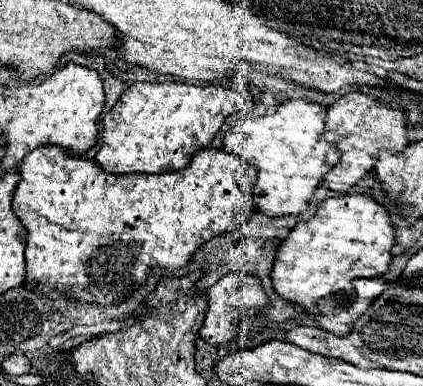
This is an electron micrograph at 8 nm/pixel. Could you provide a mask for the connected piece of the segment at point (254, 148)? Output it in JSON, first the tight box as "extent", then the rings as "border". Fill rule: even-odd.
{"extent":[224,99,340,217],"border":[[[288,99],[272,115],[242,117],[230,125],[224,135],[224,149],[236,153],[258,169],[258,183],[254,185],[256,211],[270,217],[282,217],[298,215],[308,209],[314,189],[340,159],[340,149],[324,137],[326,111],[326,105],[314,101]]]}

